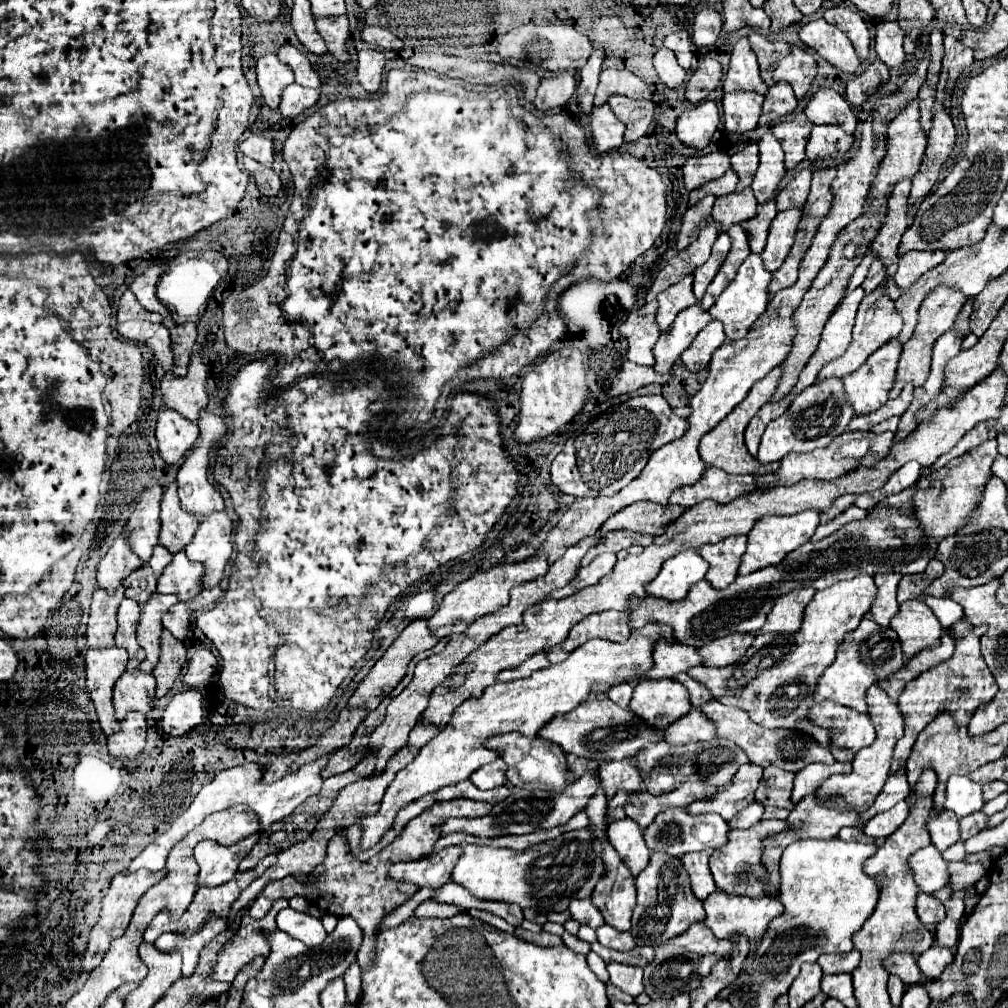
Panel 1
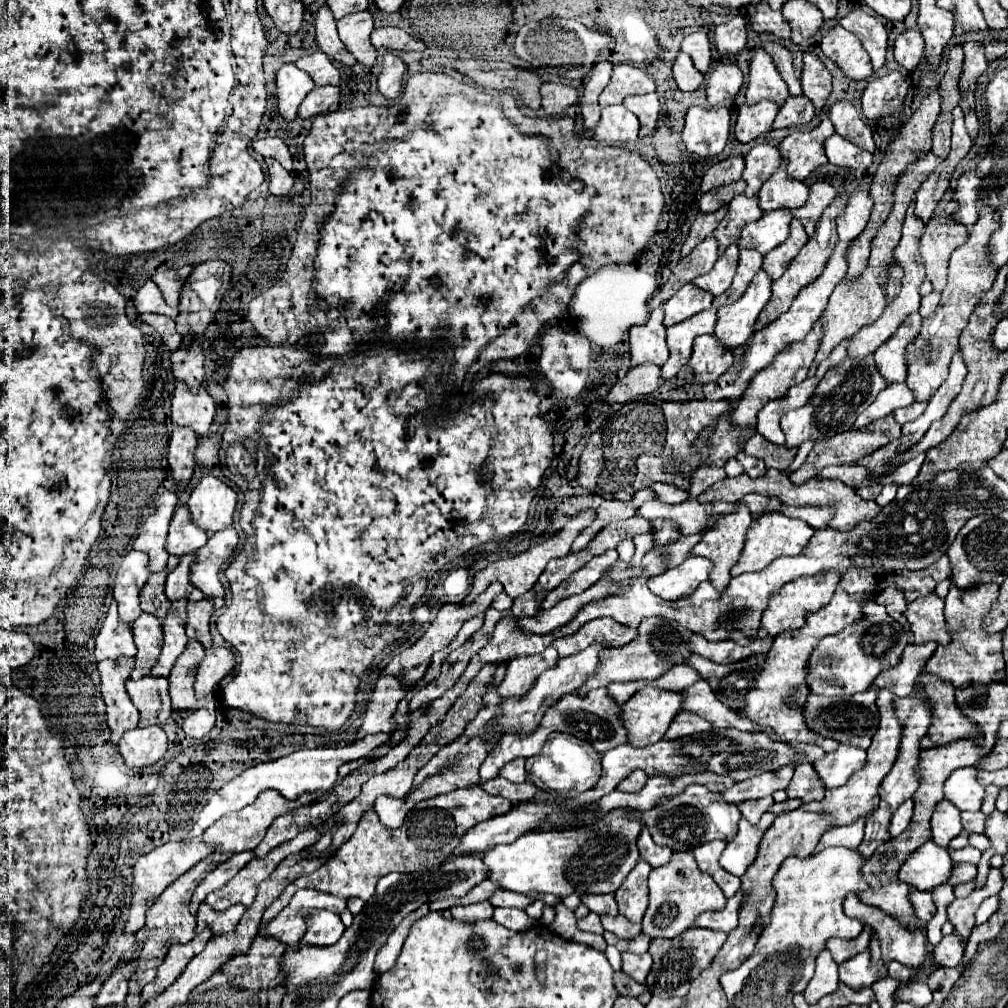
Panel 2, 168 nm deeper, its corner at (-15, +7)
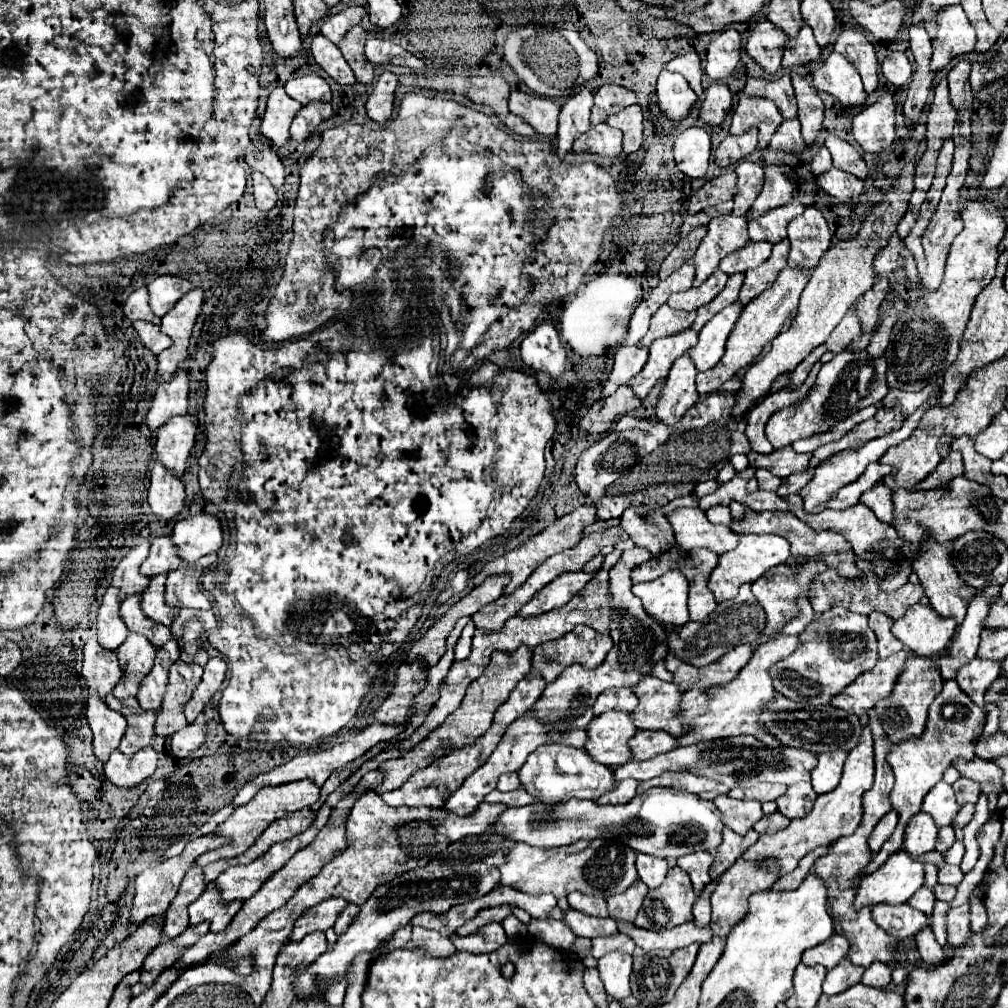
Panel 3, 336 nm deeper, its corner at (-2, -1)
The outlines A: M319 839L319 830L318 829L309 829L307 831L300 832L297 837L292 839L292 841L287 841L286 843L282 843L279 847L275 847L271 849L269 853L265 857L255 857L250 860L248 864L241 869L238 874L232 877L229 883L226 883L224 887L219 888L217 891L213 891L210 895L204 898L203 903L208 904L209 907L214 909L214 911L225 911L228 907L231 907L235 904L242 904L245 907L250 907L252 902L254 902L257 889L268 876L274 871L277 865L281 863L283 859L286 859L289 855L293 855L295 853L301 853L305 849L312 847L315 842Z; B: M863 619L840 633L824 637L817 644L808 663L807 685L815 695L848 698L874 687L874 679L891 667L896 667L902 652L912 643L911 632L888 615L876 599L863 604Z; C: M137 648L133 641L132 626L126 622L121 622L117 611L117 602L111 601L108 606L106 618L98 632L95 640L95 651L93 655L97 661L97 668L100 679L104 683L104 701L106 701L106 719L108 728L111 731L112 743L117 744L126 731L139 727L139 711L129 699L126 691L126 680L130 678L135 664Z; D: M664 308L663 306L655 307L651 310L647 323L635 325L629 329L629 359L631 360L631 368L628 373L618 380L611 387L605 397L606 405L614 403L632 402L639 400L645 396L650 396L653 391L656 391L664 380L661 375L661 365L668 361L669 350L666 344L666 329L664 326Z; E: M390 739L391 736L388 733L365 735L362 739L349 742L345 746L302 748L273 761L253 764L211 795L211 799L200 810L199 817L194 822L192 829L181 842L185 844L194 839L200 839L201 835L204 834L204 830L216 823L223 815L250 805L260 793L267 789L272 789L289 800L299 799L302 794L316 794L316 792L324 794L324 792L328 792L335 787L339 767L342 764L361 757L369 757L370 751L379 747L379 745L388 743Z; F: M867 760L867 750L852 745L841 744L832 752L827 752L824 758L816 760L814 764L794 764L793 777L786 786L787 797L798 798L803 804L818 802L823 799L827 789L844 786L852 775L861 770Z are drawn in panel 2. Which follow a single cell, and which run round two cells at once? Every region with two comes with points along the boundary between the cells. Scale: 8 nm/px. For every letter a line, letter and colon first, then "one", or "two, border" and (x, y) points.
A: one
B: one
C: two, border (134, 656), (123, 655), (105, 658), (97, 662)
D: two, border (660, 366), (657, 363), (647, 361), (631, 367)
E: one
F: two, border (813, 764), (813, 769), (826, 789)

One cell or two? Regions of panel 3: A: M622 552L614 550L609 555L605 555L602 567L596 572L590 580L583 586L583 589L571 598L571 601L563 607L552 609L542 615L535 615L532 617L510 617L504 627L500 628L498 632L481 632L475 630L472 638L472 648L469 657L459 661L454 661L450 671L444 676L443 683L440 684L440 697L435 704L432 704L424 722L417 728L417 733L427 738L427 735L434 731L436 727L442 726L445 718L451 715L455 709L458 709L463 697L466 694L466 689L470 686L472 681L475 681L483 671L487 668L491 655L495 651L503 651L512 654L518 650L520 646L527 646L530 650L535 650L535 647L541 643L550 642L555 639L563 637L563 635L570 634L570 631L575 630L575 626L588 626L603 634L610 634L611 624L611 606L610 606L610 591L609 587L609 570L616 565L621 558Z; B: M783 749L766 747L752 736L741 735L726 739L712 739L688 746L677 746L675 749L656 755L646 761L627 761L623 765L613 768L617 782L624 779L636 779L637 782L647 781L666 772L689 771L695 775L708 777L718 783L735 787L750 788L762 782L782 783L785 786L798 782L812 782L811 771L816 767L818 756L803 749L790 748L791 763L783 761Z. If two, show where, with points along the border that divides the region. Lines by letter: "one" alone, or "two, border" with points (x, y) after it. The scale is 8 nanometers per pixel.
A: one
B: one

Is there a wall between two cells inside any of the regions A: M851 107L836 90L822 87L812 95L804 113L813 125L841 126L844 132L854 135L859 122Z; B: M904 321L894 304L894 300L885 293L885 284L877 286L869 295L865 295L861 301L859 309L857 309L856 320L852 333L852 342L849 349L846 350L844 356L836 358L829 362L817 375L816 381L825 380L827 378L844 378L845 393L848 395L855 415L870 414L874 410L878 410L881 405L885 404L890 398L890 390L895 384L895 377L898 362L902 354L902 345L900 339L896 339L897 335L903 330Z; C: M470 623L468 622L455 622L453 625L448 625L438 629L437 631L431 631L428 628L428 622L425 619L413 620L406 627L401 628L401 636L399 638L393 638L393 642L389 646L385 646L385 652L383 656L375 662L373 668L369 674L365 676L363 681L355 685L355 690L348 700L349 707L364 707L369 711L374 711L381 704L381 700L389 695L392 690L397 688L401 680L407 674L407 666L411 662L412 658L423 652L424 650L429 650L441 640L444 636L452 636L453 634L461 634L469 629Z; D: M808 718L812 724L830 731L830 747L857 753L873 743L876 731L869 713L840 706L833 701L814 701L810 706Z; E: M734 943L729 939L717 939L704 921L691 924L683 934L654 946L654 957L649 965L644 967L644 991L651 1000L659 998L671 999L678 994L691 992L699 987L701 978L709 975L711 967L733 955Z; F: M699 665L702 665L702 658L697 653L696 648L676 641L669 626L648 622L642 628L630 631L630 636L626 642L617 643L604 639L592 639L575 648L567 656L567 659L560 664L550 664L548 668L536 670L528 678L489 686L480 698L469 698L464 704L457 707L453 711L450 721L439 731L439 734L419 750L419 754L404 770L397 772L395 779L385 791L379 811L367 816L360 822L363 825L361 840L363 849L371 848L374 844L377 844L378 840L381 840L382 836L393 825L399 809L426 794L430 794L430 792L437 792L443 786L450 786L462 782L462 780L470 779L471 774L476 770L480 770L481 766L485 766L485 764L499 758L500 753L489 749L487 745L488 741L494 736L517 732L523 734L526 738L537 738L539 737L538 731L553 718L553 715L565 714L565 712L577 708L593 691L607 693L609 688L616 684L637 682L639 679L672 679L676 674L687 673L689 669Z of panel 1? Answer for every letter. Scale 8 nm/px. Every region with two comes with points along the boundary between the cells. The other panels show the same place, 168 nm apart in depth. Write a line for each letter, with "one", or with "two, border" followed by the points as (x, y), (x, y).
A: one
B: two, border (895, 337), (880, 345), (856, 369), (843, 377)
C: one
D: one
E: one
F: two, border (675, 640), (665, 640), (661, 636), (652, 645), (652, 666), (642, 673), (640, 678)

